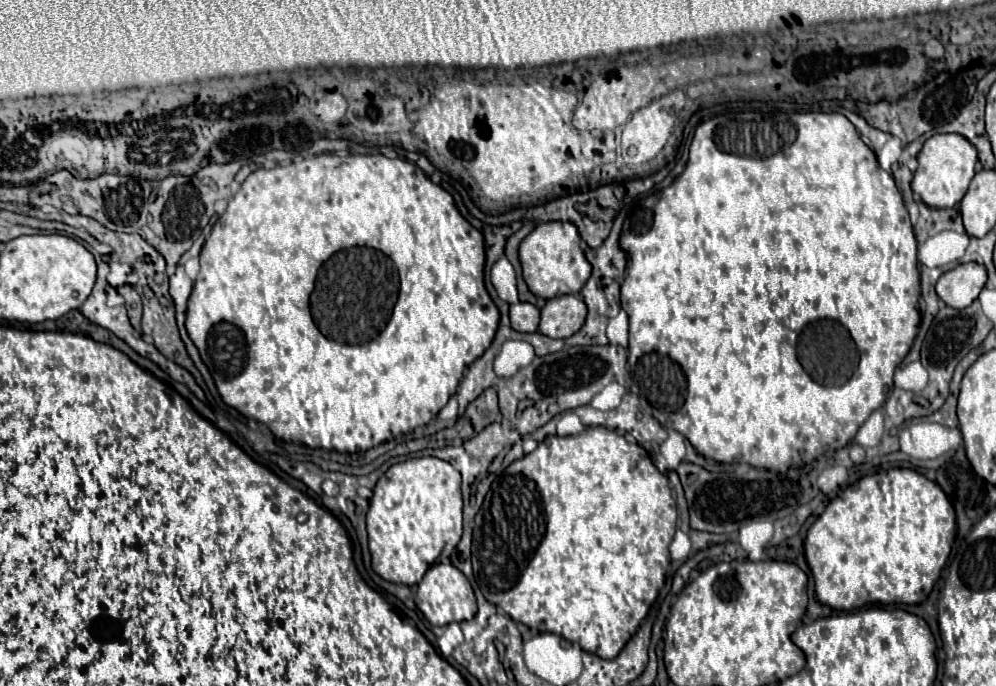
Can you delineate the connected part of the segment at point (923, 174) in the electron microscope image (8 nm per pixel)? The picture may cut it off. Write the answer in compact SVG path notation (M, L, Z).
M935 134L923 144L923 150L919 152L917 160L919 166L911 182L913 192L919 194L919 198L931 208L953 208L955 204L959 204L969 188L969 182L975 176L975 146L961 134Z

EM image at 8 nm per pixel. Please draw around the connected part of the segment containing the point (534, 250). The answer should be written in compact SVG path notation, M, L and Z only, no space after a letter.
M545 222L539 224L519 246L519 260L523 278L535 296L545 300L577 294L591 276L591 264L581 250L581 238L571 222Z

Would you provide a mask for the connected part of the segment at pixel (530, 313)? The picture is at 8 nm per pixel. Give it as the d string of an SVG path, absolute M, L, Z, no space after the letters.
M527 302L513 304L509 316L511 316L511 326L517 332L537 332L539 328L541 314L533 304L527 304Z

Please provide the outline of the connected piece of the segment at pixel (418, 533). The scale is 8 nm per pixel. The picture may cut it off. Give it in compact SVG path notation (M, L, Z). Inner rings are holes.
M425 456L425 458L413 458L391 466L379 478L373 490L373 498L369 500L366 514L368 547L371 550L373 570L377 570L377 574L387 582L405 584L405 586L419 584L425 572L435 564L435 560L439 556L448 556L449 559L461 540L461 534L463 534L461 510L463 510L461 474L449 462Z

